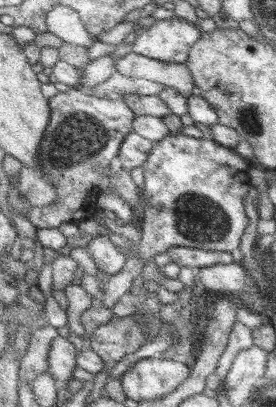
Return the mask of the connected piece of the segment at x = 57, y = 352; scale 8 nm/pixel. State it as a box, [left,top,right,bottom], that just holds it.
[49,337,79,387]

